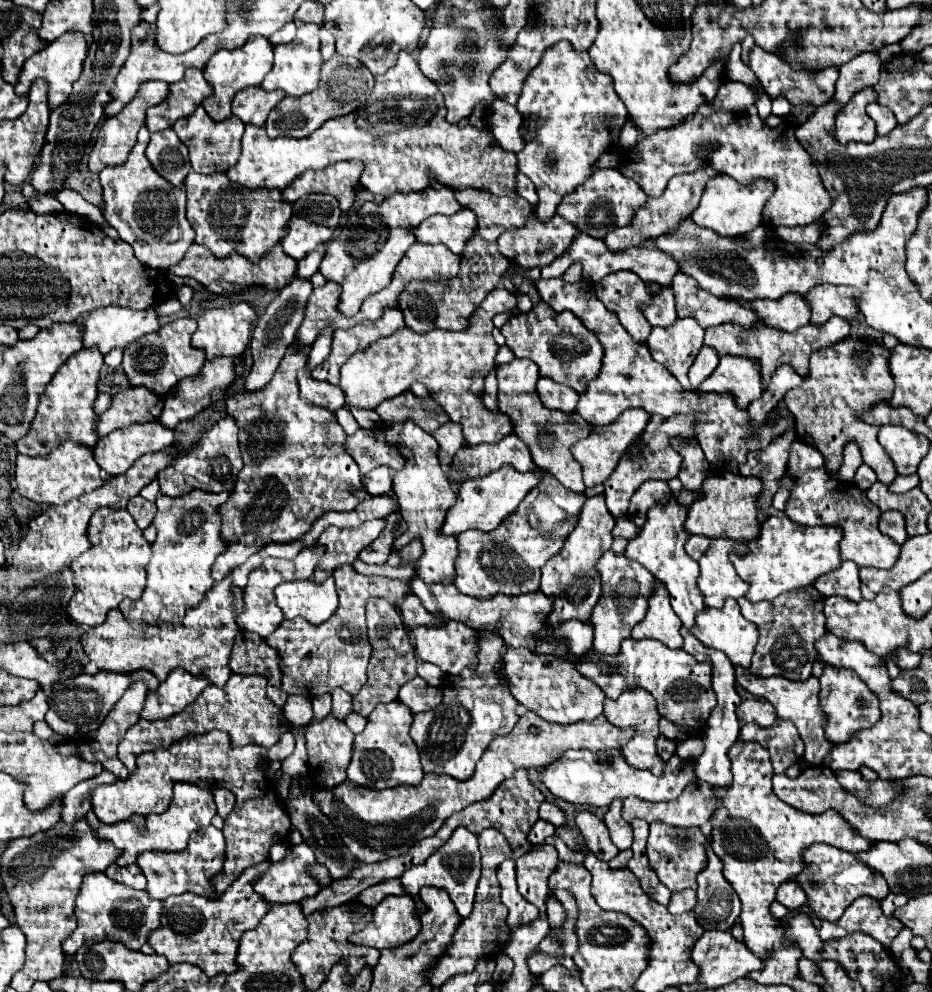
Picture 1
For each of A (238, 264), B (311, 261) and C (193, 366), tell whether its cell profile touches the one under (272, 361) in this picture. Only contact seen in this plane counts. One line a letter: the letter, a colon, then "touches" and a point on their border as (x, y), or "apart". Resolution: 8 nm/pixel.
A: touches (287, 283)
B: touches (301, 278)
C: apart

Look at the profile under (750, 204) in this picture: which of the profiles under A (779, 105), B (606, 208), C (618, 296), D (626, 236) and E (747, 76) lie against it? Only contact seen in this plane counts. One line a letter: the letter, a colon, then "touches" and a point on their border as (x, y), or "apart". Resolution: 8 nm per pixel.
A: apart
B: apart
C: apart
D: touches (702, 194)
E: apart

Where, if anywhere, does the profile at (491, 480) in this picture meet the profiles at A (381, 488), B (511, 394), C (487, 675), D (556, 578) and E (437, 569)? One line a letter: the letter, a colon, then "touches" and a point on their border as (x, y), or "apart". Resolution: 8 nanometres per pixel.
A: apart
B: touches (543, 468)
C: apart
D: apart
E: touches (446, 514)

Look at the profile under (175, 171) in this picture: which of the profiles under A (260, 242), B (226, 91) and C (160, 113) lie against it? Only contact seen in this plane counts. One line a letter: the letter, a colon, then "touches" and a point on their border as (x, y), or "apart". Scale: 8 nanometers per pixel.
A: touches (185, 177)
B: apart
C: touches (161, 129)

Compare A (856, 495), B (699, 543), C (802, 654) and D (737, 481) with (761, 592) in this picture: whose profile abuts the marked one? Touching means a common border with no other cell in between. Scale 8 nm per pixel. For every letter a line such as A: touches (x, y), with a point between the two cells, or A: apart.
A: touches (819, 526)
B: apart
C: touches (777, 595)
D: touches (758, 536)

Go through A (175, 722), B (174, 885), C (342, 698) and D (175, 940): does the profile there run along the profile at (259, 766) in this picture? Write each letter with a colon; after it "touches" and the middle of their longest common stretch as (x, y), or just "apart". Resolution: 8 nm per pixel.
A: touches (196, 734)
B: touches (222, 865)
C: apart
D: touches (238, 876)

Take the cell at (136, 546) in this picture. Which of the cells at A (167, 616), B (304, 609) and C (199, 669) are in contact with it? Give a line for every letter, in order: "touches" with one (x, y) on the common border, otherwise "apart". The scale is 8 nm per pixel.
A: touches (145, 581)
B: apart
C: touches (104, 620)

